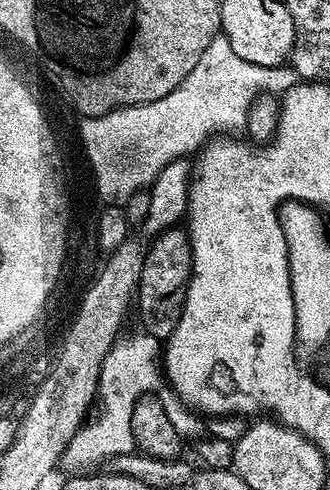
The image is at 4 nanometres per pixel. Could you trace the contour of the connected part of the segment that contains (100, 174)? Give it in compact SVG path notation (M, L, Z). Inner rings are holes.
M218 35L207 46L203 55L196 61L191 72L184 77L178 88L173 89L167 96L159 100L149 101L145 105L125 106L113 109L111 112L97 117L82 117L79 122L79 142L91 164L95 176L95 186L98 196L107 203L108 207L121 208L129 202L136 191L146 189L167 164L177 158L185 158L196 153L215 132L223 132L229 128L235 132L245 126L249 106L257 95L263 91L274 95L282 95L300 81L292 66L259 66L251 64L236 55L230 41L224 35Z

